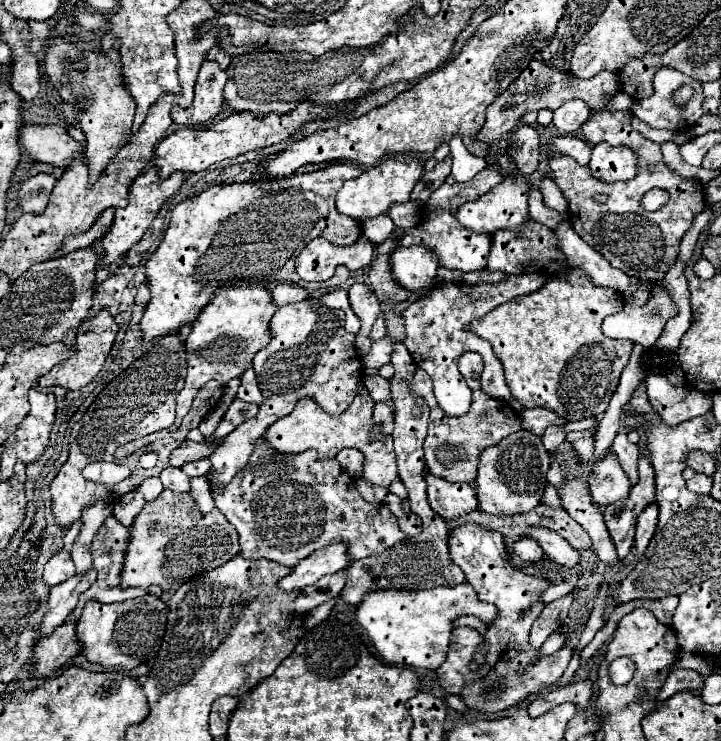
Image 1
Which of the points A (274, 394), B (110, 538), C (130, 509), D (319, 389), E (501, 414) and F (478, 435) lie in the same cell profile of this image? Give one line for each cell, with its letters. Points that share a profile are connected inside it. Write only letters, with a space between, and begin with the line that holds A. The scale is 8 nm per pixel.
A D
B
C
E F

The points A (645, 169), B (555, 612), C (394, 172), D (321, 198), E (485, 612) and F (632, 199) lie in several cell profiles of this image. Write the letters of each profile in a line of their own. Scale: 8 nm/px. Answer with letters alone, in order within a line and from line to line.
A F
B
C
D
E

